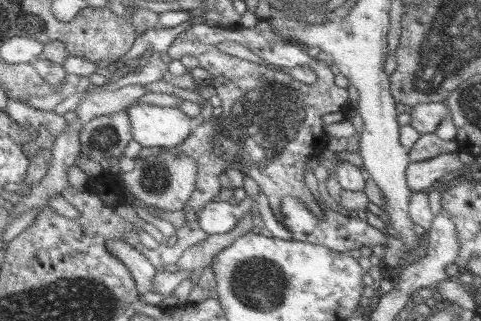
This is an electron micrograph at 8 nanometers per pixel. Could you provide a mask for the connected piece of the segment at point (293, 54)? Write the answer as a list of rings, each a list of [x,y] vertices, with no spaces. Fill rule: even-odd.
[[[260,19],[252,29],[244,29],[240,26],[218,27],[209,22],[191,24],[190,29],[180,33],[172,41],[172,45],[168,47],[165,55],[171,60],[179,61],[181,57],[186,55],[198,60],[199,67],[212,75],[212,87],[216,90],[216,96],[220,100],[220,109],[222,110],[219,118],[213,117],[210,121],[204,120],[198,127],[193,126],[190,135],[182,143],[169,148],[169,151],[174,155],[188,155],[188,158],[194,160],[194,164],[196,164],[194,190],[183,205],[185,226],[191,230],[196,227],[197,213],[218,195],[220,191],[218,176],[224,174],[226,169],[235,169],[256,183],[258,190],[262,191],[268,200],[271,213],[276,220],[281,219],[280,200],[286,195],[295,197],[316,217],[321,217],[320,206],[316,204],[312,194],[304,184],[304,165],[308,158],[319,157],[325,153],[325,148],[330,145],[323,129],[324,124],[320,120],[322,115],[340,112],[342,105],[348,102],[347,91],[338,87],[329,66],[324,61],[317,61],[315,57],[309,57],[302,43],[278,38],[276,33],[272,32],[272,20],[270,19]],[[223,41],[240,43],[254,56],[260,58],[264,65],[224,55],[216,48],[216,44]],[[297,66],[307,66],[312,69],[316,77],[312,85],[299,83],[282,72],[286,68]]]

